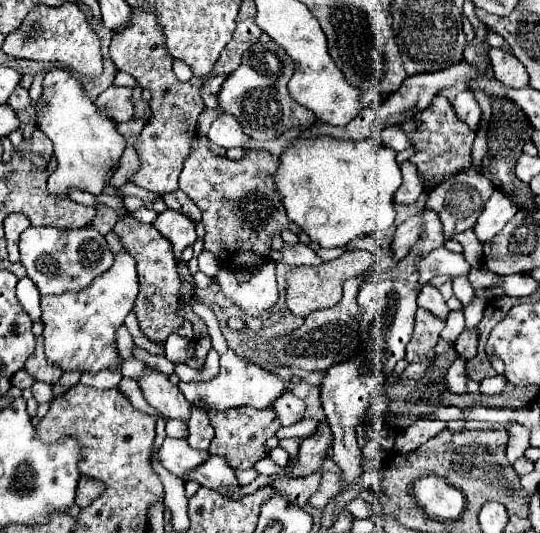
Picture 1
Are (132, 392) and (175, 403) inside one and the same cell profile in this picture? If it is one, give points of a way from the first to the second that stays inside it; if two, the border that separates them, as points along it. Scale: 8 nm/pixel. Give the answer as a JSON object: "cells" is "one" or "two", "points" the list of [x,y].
{"cells":"two","points":[[137,381],[138,387],[140,387],[140,391],[142,391],[142,395],[144,395],[148,405],[154,407],[165,417]]}

